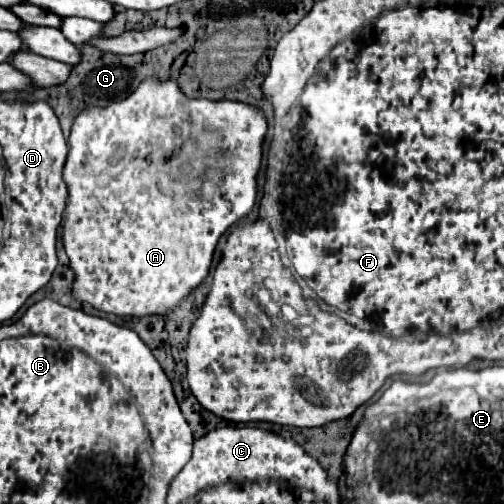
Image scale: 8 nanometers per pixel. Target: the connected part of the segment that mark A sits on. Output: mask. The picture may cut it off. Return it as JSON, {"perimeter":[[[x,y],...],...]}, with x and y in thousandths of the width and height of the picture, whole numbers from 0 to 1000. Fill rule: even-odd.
{"perimeter":[[[292,157],[288,165],[280,165],[272,173],[272,181],[260,192],[252,192],[236,204],[224,204],[208,216],[192,212],[185,224],[165,224],[165,232],[157,228],[141,252],[141,272],[133,276],[137,302],[125,333],[125,355],[137,371],[137,399],[133,399],[129,435],[121,446],[125,486],[129,486],[133,510],[141,518],[141,534],[149,538],[145,589],[165,601],[177,601],[188,613],[200,613],[208,621],[264,625],[264,629],[284,629],[284,625],[300,625],[300,621],[327,625],[331,613],[343,613],[355,597],[363,597],[363,589],[371,589],[411,550],[435,470],[466,438],[486,431],[506,405],[508,351],[514,327],[518,327],[518,276],[526,272],[526,264],[530,264],[530,240],[514,216],[474,204],[474,200],[419,204],[407,196],[367,196],[367,188],[355,181],[347,161],[312,165],[312,157]]]}

